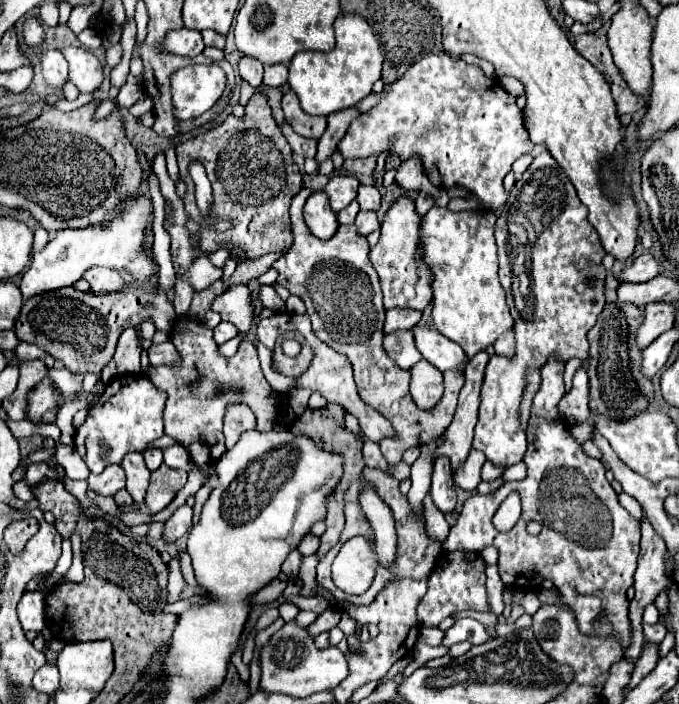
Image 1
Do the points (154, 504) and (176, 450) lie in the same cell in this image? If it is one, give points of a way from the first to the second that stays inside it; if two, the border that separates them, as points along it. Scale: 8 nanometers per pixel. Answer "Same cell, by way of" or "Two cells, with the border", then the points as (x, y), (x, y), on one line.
Two cells, with the border (163, 464), (169, 465), (173, 468), (184, 469), (184, 471), (187, 472)

